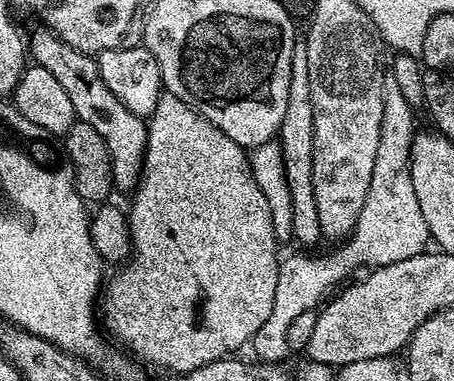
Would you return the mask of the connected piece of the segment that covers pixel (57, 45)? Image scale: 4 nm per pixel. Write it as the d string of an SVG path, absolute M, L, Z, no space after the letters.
M38 28L34 35L28 38L28 54L40 68L48 68L56 80L60 80L64 92L72 99L75 119L84 124L92 124L96 132L100 132L100 140L110 153L110 163L114 173L114 185L120 191L133 191L142 176L142 161L146 155L146 128L147 123L140 116L128 112L98 71L97 61L91 55L72 48L64 40L60 40L51 30Z

